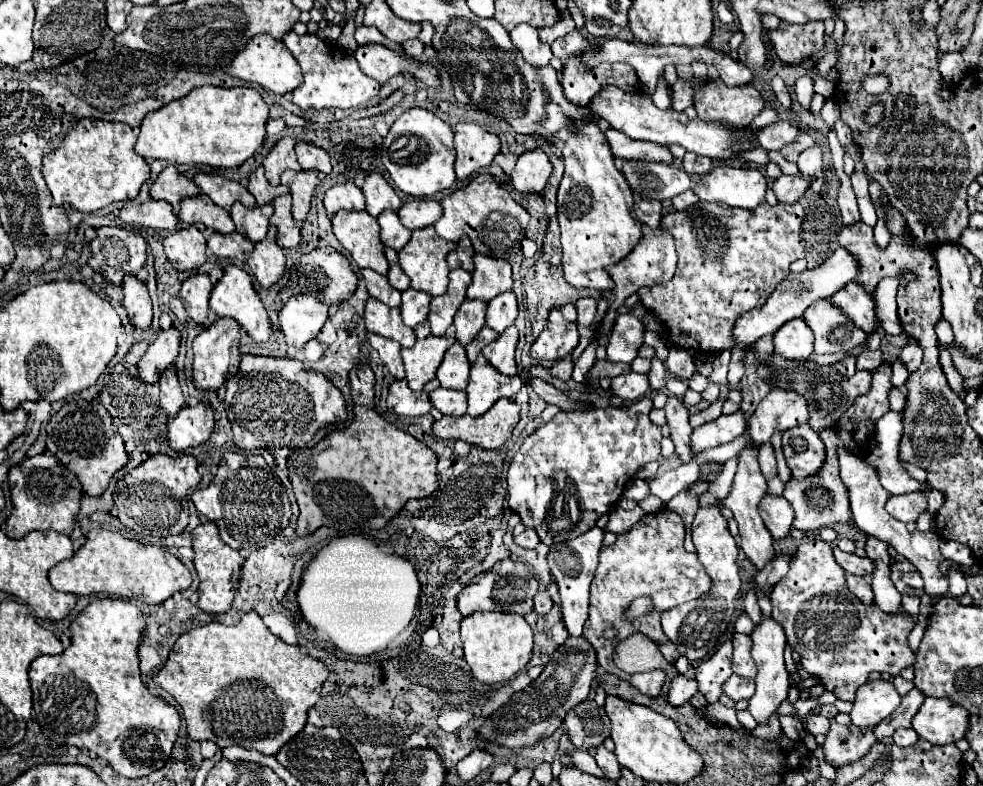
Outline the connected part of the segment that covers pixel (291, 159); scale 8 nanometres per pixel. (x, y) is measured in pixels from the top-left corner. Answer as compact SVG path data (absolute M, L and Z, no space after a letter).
M284 137L266 155L262 165L266 169L266 177L272 185L280 185L280 175L286 169L300 169L300 163L294 153L294 143L296 143L294 137Z

